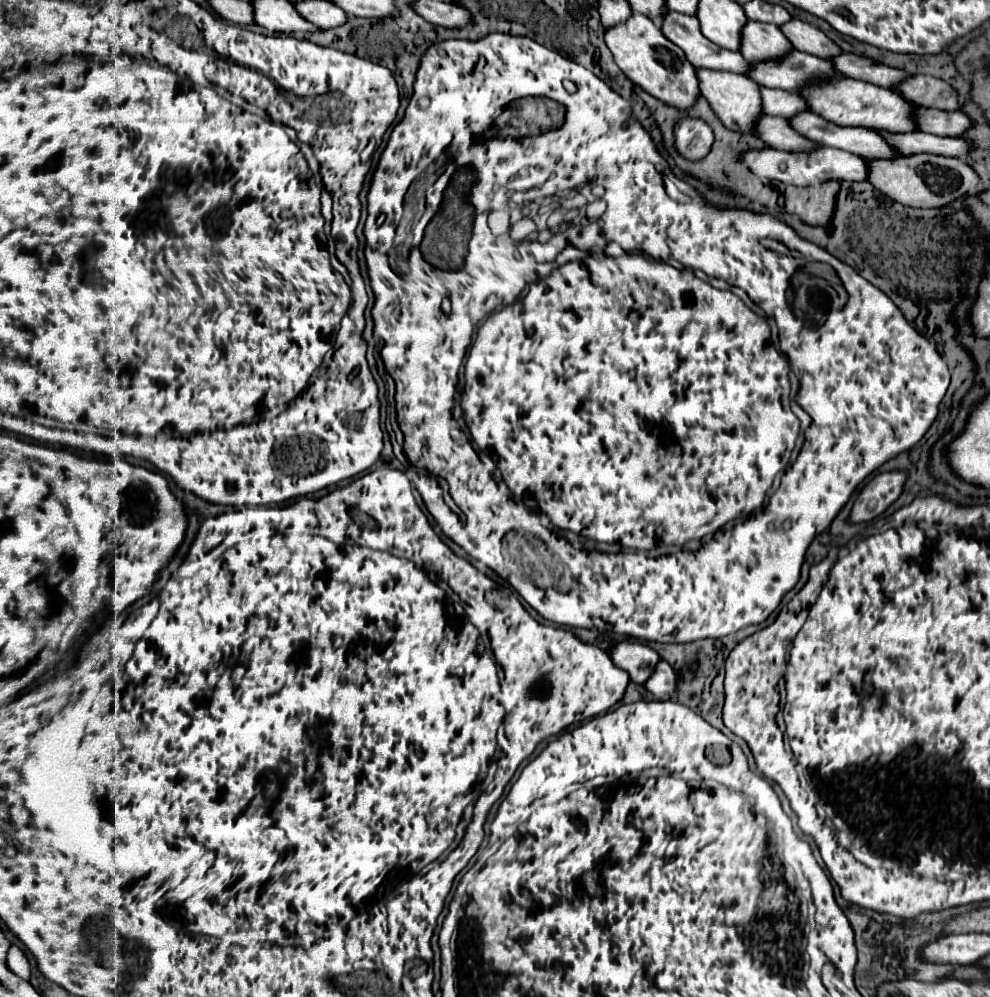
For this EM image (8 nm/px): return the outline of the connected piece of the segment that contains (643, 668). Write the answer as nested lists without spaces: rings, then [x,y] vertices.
[[[621,642],[611,650],[611,660],[619,668],[629,672],[629,678],[633,682],[645,684],[649,674],[653,674],[653,670],[657,668],[657,660],[661,660],[661,658],[655,650],[651,650],[645,644]]]

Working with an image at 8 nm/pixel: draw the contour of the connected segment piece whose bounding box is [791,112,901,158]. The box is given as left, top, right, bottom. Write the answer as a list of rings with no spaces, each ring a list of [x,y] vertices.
[[[803,112],[791,118],[793,128],[805,138],[831,148],[841,148],[853,152],[861,158],[897,158],[899,150],[893,150],[889,142],[877,132],[869,128],[853,128],[853,126],[833,126],[833,122],[825,122],[825,118]]]

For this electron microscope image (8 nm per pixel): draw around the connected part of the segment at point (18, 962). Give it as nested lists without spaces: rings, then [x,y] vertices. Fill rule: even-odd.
[[[11,946],[9,954],[7,954],[7,966],[11,972],[15,972],[17,976],[21,976],[23,980],[29,980],[31,978],[31,966],[29,966],[29,960],[25,956],[25,952],[19,948],[19,946]]]

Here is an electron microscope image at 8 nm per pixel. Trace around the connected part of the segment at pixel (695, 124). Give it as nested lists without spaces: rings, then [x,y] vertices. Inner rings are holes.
[[[685,118],[679,120],[675,126],[675,146],[677,150],[689,158],[699,160],[703,158],[713,144],[711,128],[699,118]]]

